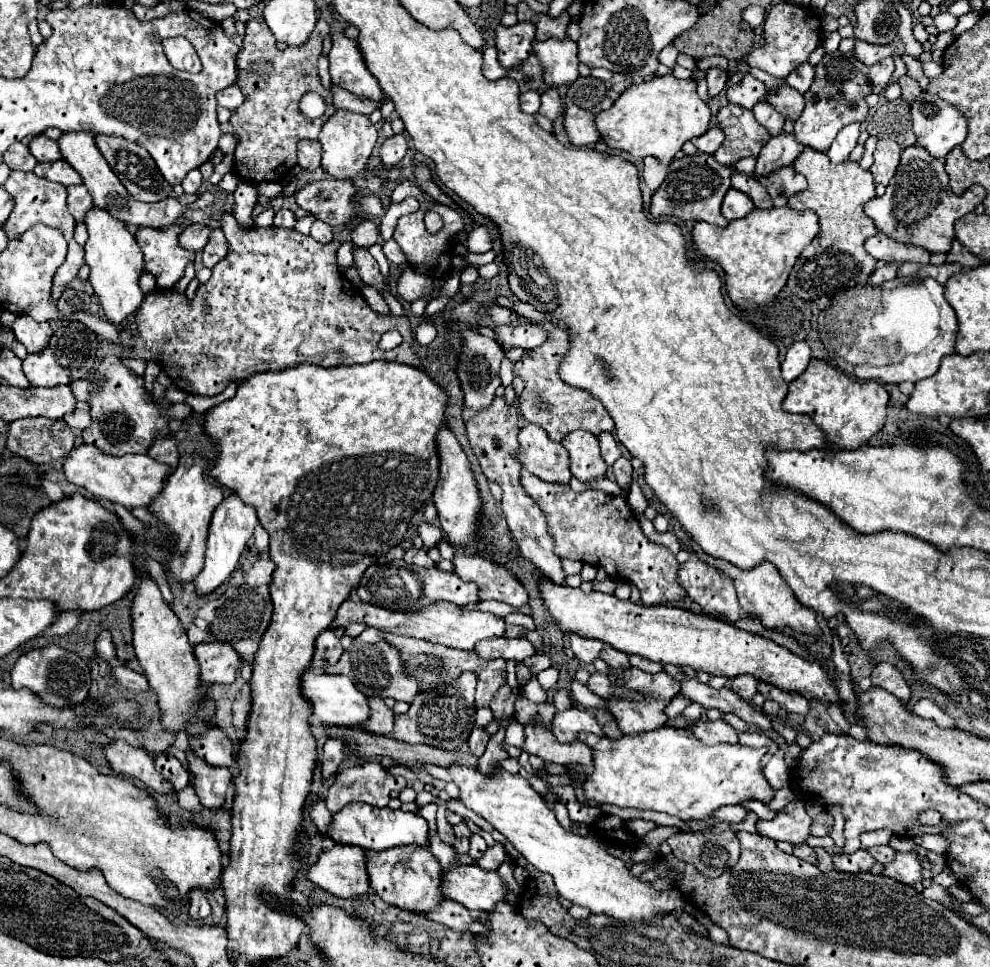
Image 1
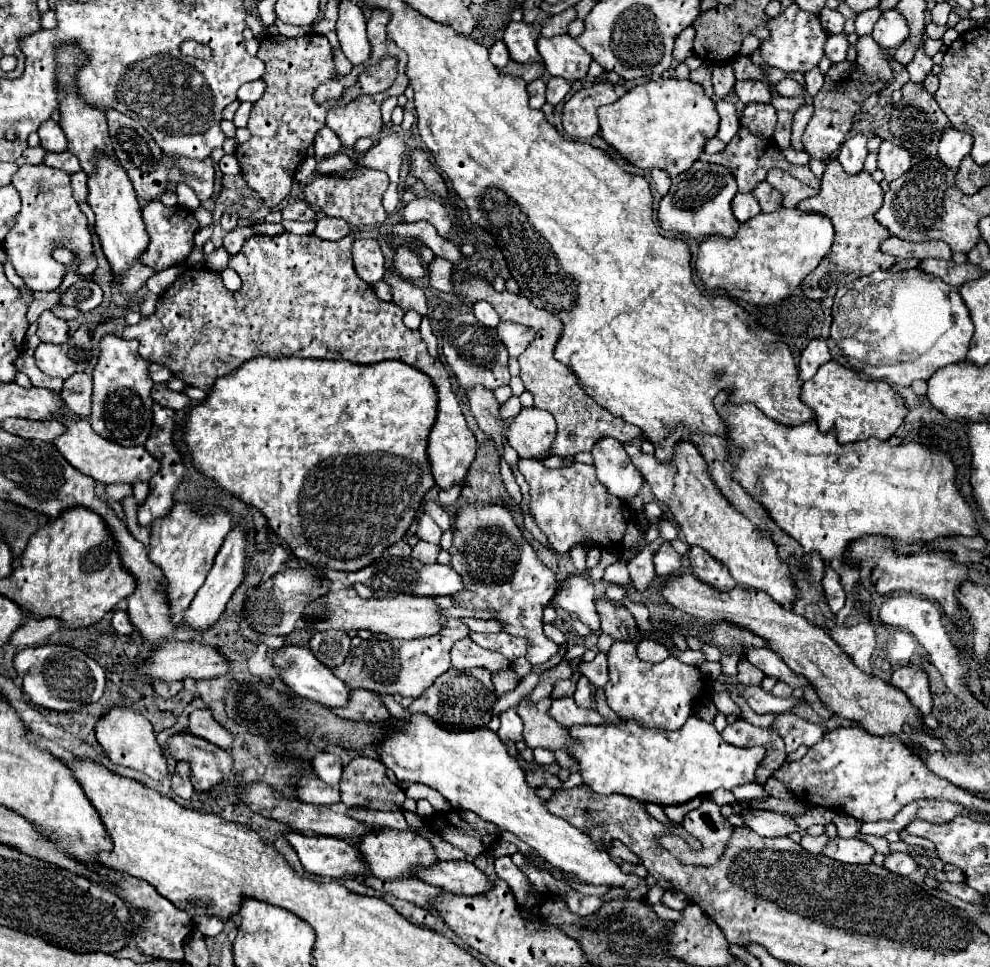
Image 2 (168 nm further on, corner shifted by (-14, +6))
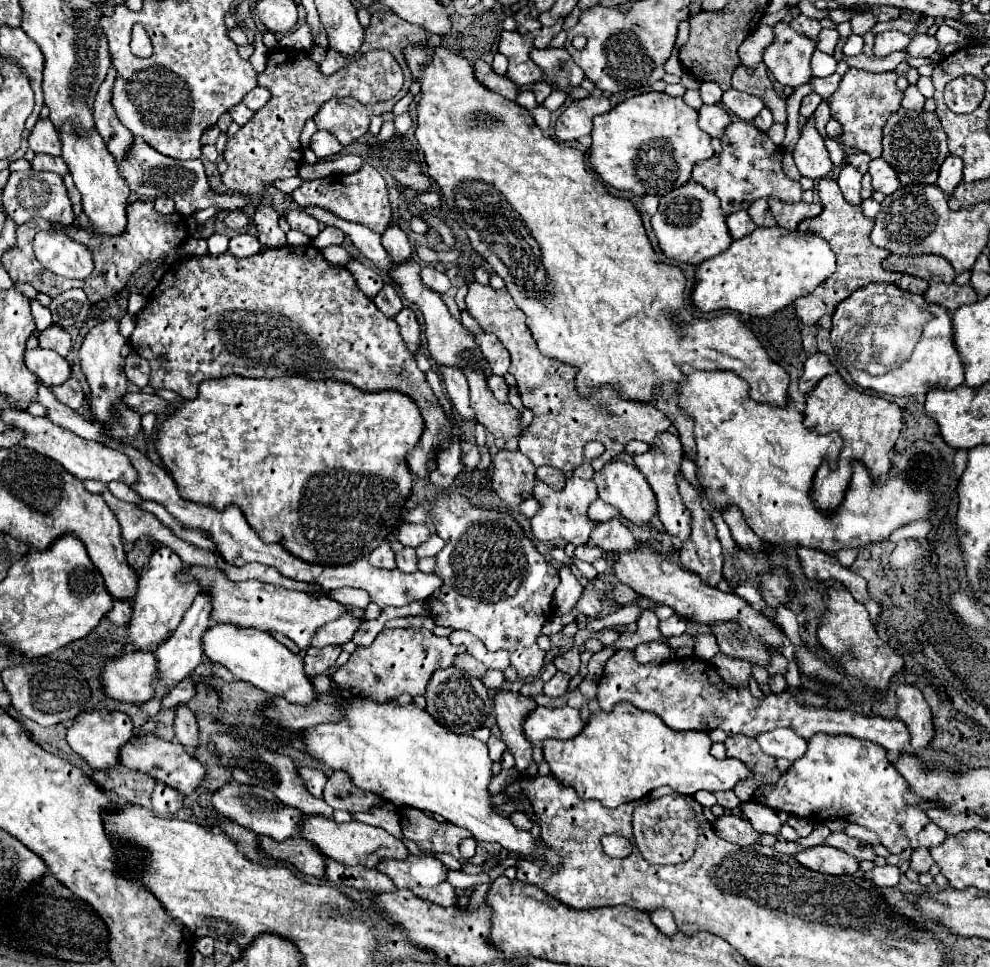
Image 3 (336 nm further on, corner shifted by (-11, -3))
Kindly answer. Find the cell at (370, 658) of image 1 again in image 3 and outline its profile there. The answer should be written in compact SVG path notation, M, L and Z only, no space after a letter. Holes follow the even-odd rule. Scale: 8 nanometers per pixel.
M383 629L368 647L358 647L350 659L334 673L334 683L350 693L360 693L376 701L398 699L402 693L424 695L432 673L442 667L452 667L454 659L464 653L464 645L452 645L448 637L436 637L428 629Z

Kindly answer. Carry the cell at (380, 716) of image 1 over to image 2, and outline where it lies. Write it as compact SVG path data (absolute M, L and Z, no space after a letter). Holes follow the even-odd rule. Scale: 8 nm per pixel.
M353 690L349 704L333 712L347 720L363 720L373 724L387 722L387 718L391 718L389 710L383 706L381 696L373 690Z

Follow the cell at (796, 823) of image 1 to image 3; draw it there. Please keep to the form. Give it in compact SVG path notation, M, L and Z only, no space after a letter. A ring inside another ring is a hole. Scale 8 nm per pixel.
M732 813L716 817L710 823L710 827L716 831L716 835L720 835L722 839L728 839L730 843L736 843L736 845L752 845L760 839L760 833L752 829L750 821L742 819L740 815L732 815Z

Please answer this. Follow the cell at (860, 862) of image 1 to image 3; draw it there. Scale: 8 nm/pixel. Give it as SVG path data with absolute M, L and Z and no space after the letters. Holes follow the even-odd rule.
M816 845L802 849L794 855L802 867L820 871L824 875L854 875L858 871L858 859L828 845Z

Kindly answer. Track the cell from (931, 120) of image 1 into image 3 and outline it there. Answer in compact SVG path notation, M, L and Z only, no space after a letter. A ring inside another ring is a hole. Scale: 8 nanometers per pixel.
M948 155L946 161L942 163L940 167L940 175L938 175L938 187L944 191L944 195L952 195L952 191L956 189L956 185L962 181L962 159L960 157L954 157L954 155Z

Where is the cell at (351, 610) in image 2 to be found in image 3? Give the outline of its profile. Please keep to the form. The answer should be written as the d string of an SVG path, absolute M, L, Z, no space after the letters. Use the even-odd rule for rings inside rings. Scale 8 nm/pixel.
M188 567L180 573L182 583L196 581L200 591L212 595L212 621L216 623L234 623L240 627L258 627L268 633L282 633L290 637L300 649L310 647L312 635L328 621L334 621L338 615L346 613L344 605L334 599L316 599L302 591L288 591L260 581L230 581L224 571L212 571L210 567Z

